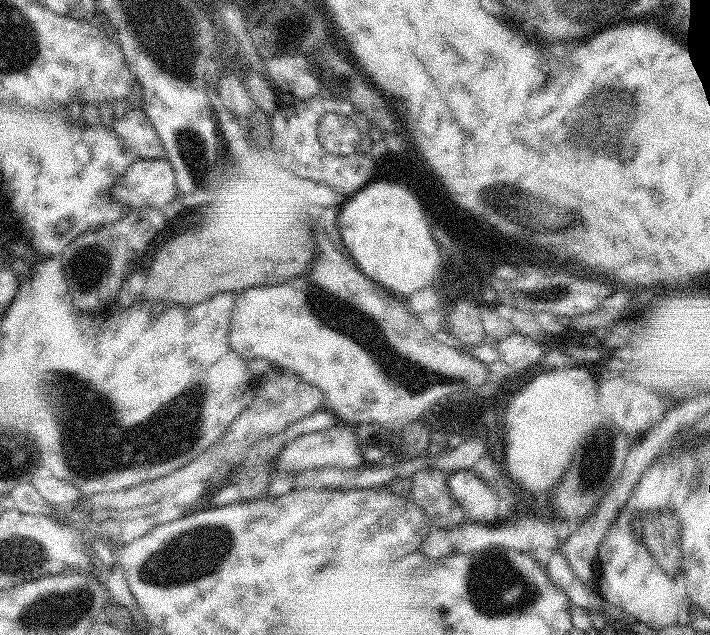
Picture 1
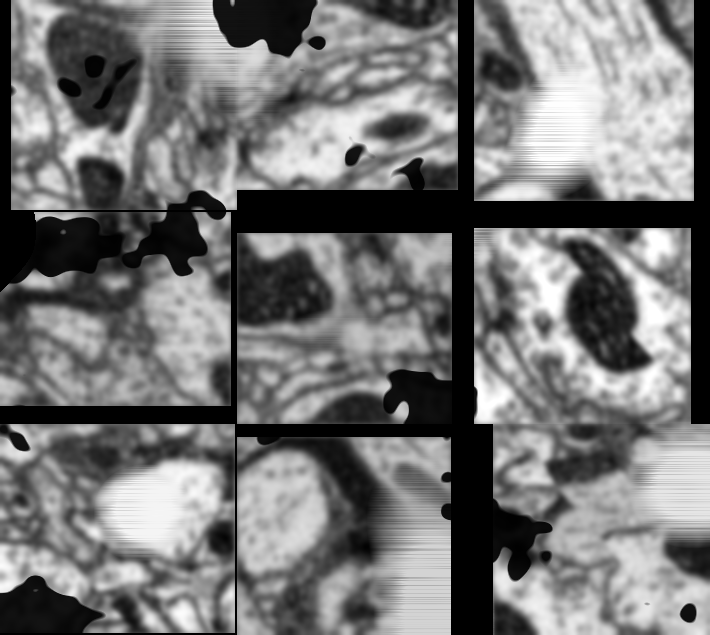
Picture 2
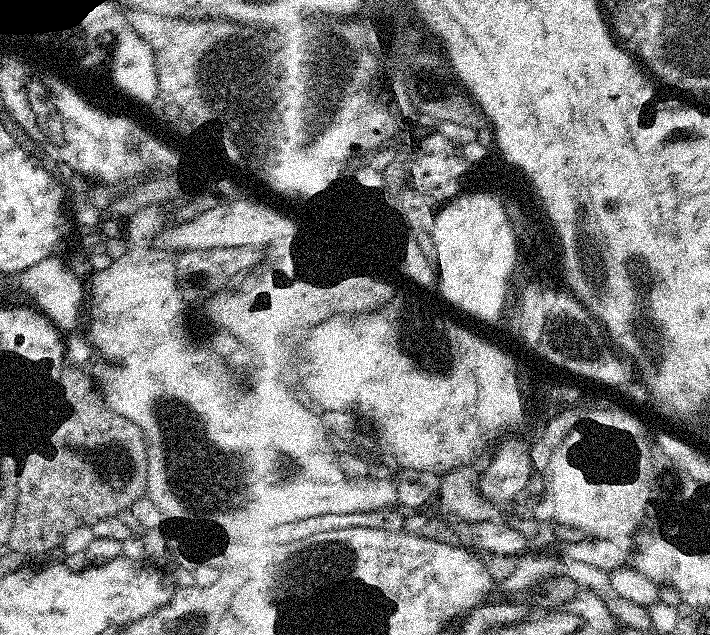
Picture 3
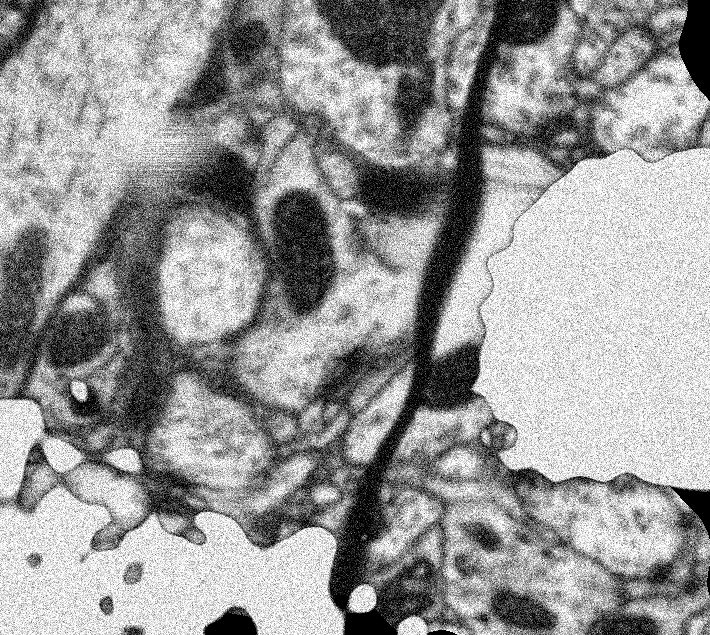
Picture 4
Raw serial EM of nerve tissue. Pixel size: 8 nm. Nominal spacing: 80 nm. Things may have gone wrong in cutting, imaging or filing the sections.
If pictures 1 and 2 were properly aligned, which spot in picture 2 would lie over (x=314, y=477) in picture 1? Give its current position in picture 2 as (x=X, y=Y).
(x=417, y=364)

